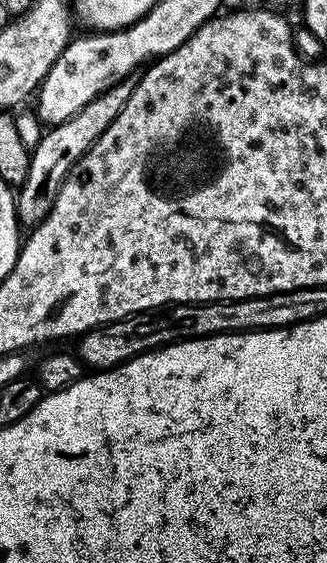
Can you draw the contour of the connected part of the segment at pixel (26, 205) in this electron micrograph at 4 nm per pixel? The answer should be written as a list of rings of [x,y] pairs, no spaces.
[[[127,81],[120,82],[90,100],[90,104],[70,116],[70,120],[43,131],[37,148],[30,152],[30,172],[26,172],[26,180],[16,190],[16,211],[25,227],[33,228],[47,216],[76,161],[93,146],[98,136],[102,136],[102,132],[106,132],[106,128],[110,128],[110,124],[114,124],[114,120],[118,120],[118,112],[122,112],[126,100],[130,100],[131,91],[132,86]]]

